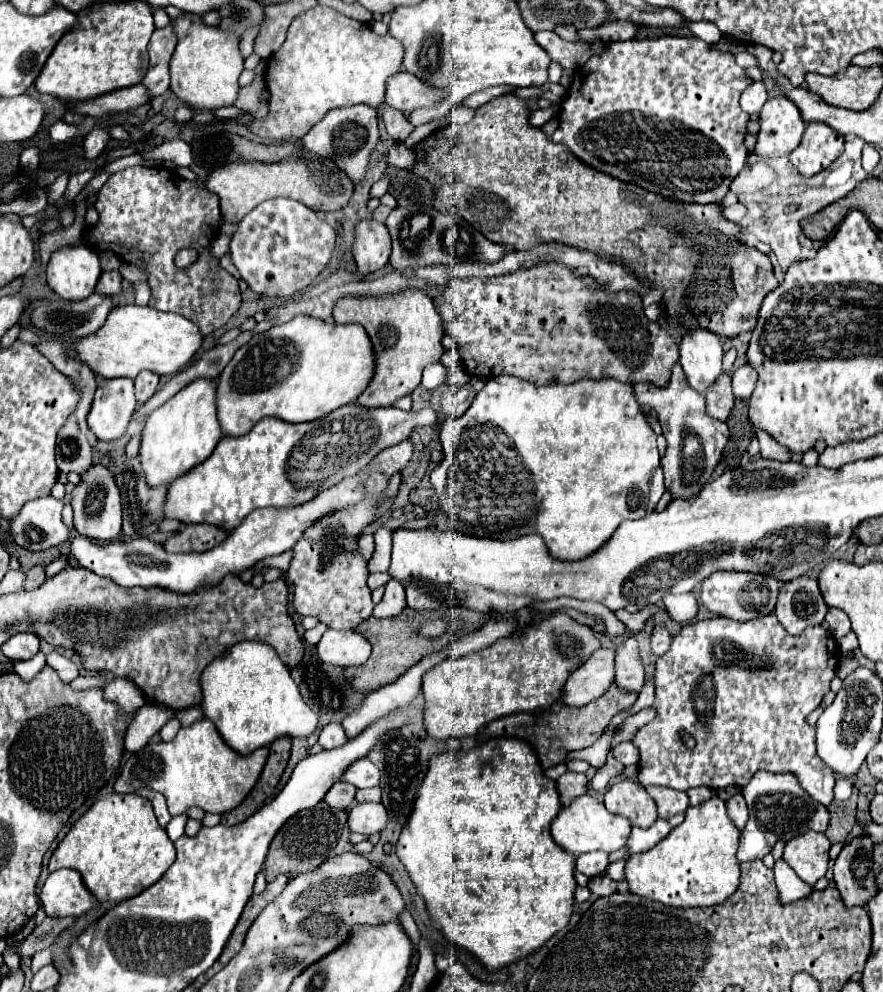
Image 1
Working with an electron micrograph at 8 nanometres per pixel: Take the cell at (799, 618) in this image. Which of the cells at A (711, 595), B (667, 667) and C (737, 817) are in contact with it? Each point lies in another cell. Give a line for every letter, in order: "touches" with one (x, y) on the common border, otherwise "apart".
A: touches (777, 598)
B: touches (789, 632)
C: apart

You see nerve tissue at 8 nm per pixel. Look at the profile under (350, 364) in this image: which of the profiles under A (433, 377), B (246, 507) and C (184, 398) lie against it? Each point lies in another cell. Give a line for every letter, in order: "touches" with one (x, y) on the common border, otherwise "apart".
A: apart
B: touches (288, 421)
C: touches (216, 409)

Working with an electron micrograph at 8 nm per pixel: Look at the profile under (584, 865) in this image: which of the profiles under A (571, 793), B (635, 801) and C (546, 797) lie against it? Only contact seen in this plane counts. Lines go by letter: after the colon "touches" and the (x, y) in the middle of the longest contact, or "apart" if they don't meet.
A: apart
B: apart
C: touches (574, 864)

